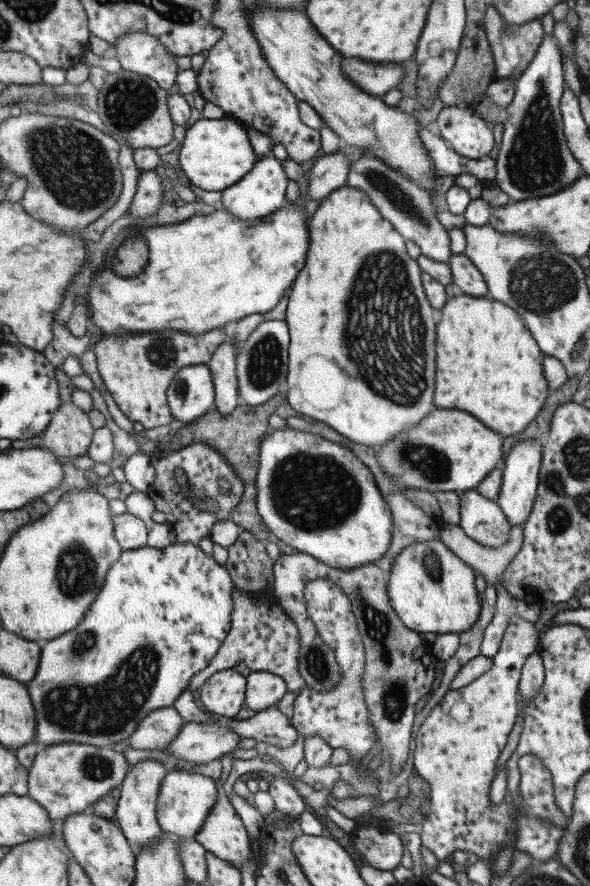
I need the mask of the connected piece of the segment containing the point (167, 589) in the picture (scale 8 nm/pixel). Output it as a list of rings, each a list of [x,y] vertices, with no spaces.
[[[177,541],[165,548],[151,548],[147,546],[123,552],[118,563],[110,569],[106,584],[103,585],[97,600],[90,607],[86,619],[79,625],[79,628],[73,630],[71,634],[65,633],[63,636],[59,636],[59,638],[43,643],[42,659],[40,660],[38,670],[39,676],[27,684],[38,716],[37,744],[40,747],[59,743],[93,744],[99,747],[113,746],[121,740],[127,741],[136,731],[139,723],[144,718],[147,718],[150,712],[158,708],[174,706],[177,699],[183,693],[189,691],[189,686],[193,682],[194,677],[210,665],[210,662],[218,654],[219,649],[225,642],[232,627],[233,610],[235,608],[235,601],[233,601],[232,595],[234,588],[235,583],[231,579],[229,569],[219,565],[215,561],[214,554],[207,556],[193,542],[181,544],[181,542]]]

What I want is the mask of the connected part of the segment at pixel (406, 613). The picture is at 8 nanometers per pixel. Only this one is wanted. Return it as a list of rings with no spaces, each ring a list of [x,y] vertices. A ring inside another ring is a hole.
[[[443,541],[411,542],[393,563],[388,574],[388,591],[393,609],[411,630],[460,634],[469,630],[482,612],[482,601],[475,586],[476,574]]]

